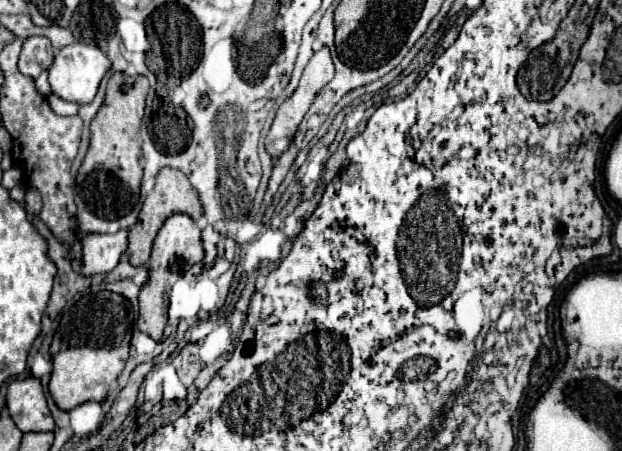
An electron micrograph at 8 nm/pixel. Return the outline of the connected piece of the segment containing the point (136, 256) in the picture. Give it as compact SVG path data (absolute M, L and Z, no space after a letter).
M164 167L158 173L158 177L156 177L154 189L144 199L144 205L142 205L142 211L138 215L136 225L130 227L130 233L128 233L128 249L126 249L126 257L128 257L130 265L138 267L138 265L146 265L148 263L150 249L152 249L152 243L154 243L154 237L156 237L158 229L174 213L188 213L192 219L196 219L196 217L200 217L202 207L200 207L200 201L198 201L196 191L192 189L192 185L186 179L186 175L182 171L178 171L178 169Z

